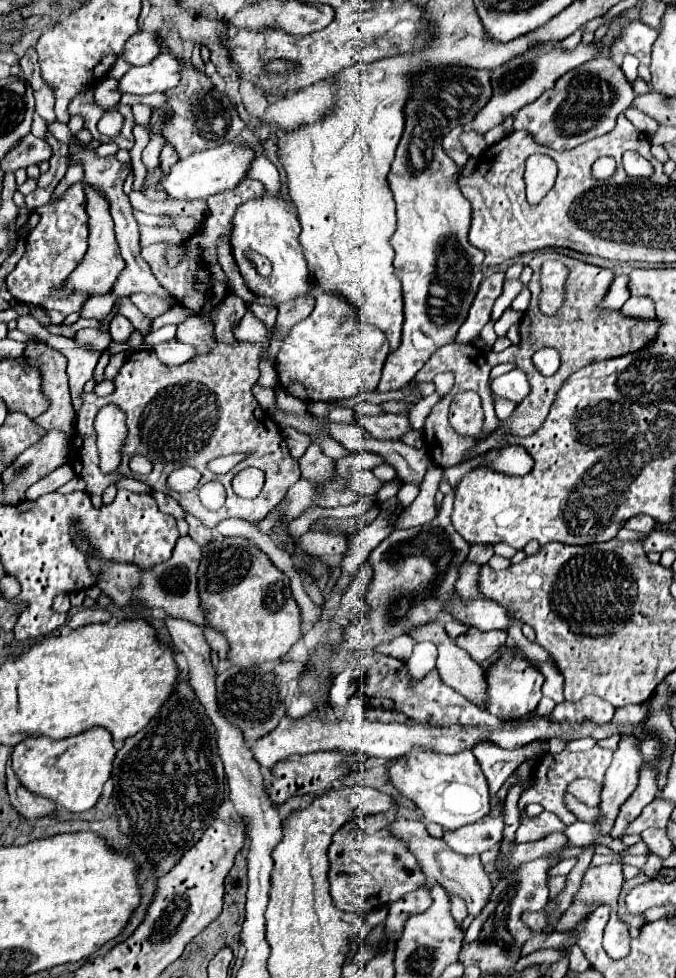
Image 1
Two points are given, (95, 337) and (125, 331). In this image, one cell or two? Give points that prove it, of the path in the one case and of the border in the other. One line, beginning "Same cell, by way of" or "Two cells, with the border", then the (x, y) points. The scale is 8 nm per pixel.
Two cells, with the border (112, 341), (112, 335), (109, 332), (109, 326), (111, 320), (113, 320), (113, 318), (119, 313)

